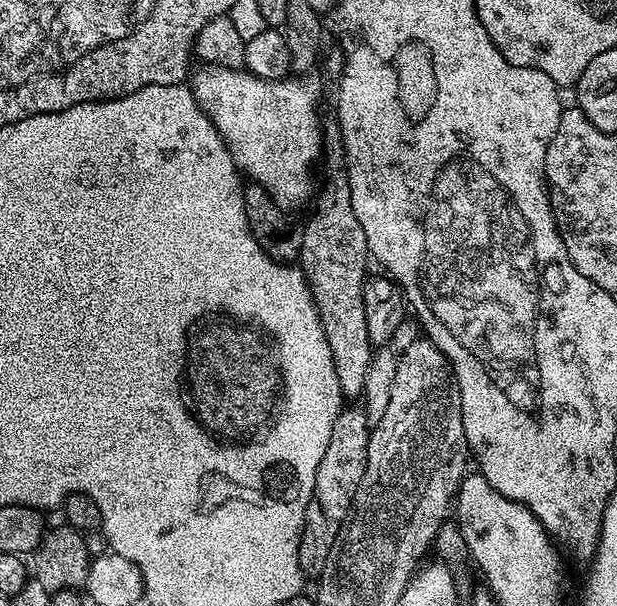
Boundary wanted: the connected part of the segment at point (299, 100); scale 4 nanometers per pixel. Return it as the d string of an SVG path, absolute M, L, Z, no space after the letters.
M200 65L200 70L190 75L189 85L197 104L209 116L209 120L217 128L217 132L223 137L223 143L227 146L227 151L231 153L231 158L235 162L237 169L244 175L251 177L250 181L256 186L263 186L269 192L269 196L280 206L282 210L295 212L298 206L303 206L312 201L313 195L317 190L317 178L311 175L311 169L315 165L320 165L321 155L323 154L323 127L321 117L319 118L319 97L323 94L323 86L315 76L286 76L279 79L261 79L257 75L247 72L245 69L231 69L229 67Z

